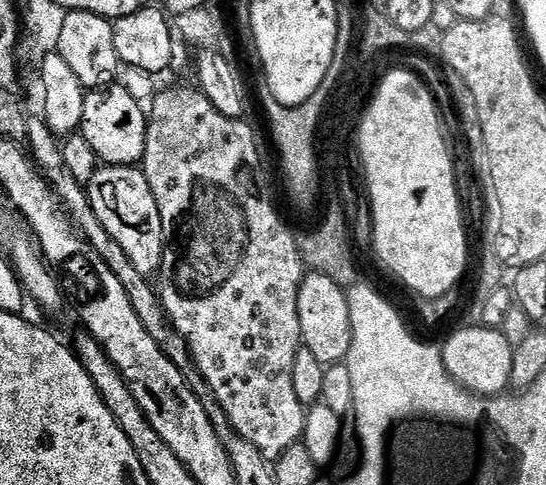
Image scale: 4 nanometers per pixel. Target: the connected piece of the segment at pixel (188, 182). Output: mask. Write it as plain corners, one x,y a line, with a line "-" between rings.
198,86
167,87
152,101
151,107
149,103
147,148
141,160
141,170
153,189
153,197
157,197
157,205
161,209
164,224
169,225
170,234
173,236
173,247
175,243
175,283
183,295
164,294
162,296
167,316
176,330
186,336
194,366
199,366
200,373
204,375
208,385
215,390
224,413
235,426
234,432
253,445
257,445
264,455
279,457
294,443
300,442
307,430
308,408
299,400
293,387
293,367
303,343
299,320
299,291
302,289
305,278
305,262
300,240
297,235
295,239
294,233
287,228
286,221
279,216
279,207
275,204
275,187
271,184
271,171
263,160
259,139
249,124
250,122
242,119
225,117
225,113
216,109
213,101
209,101
209,97
205,97
205,93

